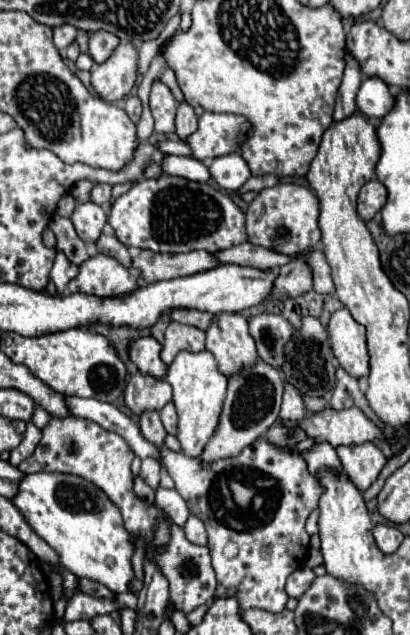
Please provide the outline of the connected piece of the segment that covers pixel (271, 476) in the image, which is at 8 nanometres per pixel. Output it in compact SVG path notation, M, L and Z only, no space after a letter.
M66 396L66 406L72 416L94 420L104 430L120 434L136 456L160 458L164 462L168 474L176 482L178 494L188 502L190 512L206 526L212 566L218 578L214 600L238 598L242 610L284 610L288 600L284 584L292 570L300 568L306 560L310 536L306 534L304 524L310 512L316 510L322 494L320 484L308 472L306 460L300 454L278 450L268 440L258 438L236 458L202 466L198 458L176 454L172 450L156 450L140 434L136 420L108 402Z

